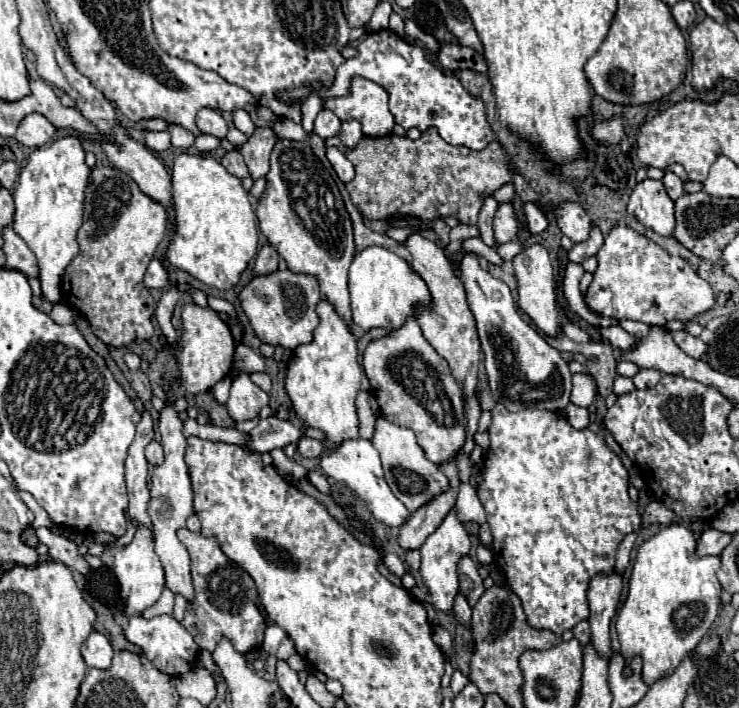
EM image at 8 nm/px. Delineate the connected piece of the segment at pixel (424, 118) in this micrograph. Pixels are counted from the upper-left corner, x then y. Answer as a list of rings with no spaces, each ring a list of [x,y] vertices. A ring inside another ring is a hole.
[[[392,29],[372,31],[366,35],[362,43],[356,47],[358,55],[344,61],[336,69],[336,77],[330,87],[320,85],[316,89],[316,95],[324,101],[330,97],[346,97],[350,95],[350,85],[354,77],[364,77],[368,81],[374,81],[386,89],[390,95],[390,107],[392,115],[398,125],[404,129],[420,129],[422,133],[426,129],[436,127],[438,135],[450,143],[450,145],[464,145],[468,149],[480,151],[490,141],[494,141],[494,131],[490,123],[486,121],[486,107],[480,97],[470,95],[456,75],[446,73],[432,65],[424,51],[418,45],[406,43],[400,35],[396,35]]]

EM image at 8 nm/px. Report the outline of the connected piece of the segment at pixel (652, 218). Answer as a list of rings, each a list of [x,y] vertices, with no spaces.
[[[644,179],[640,181],[628,201],[628,213],[632,213],[644,227],[660,233],[672,235],[674,229],[674,203],[666,193],[662,181]]]

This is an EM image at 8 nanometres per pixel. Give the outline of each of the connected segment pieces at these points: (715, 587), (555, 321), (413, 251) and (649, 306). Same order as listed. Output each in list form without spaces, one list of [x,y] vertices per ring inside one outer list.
[[[686,525],[660,527],[660,531],[652,539],[640,545],[628,585],[628,597],[616,615],[616,631],[622,647],[620,653],[626,661],[624,677],[630,677],[634,673],[628,669],[628,661],[642,657],[642,681],[646,681],[646,685],[652,685],[654,681],[674,673],[674,669],[696,649],[698,641],[708,633],[710,625],[716,619],[716,605],[720,605],[722,587],[716,577],[718,569],[718,557],[696,555],[696,539]]]
[[[532,245],[522,253],[518,253],[512,265],[514,265],[514,275],[518,279],[518,307],[532,319],[532,323],[536,323],[540,331],[544,331],[550,337],[558,337],[562,329],[562,319],[556,307],[556,285],[548,251],[542,245]]]
[[[412,233],[404,243],[402,243],[410,255],[410,267],[414,269],[414,273],[418,273],[424,283],[430,289],[432,301],[430,305],[422,305],[416,309],[414,317],[420,325],[420,329],[424,331],[424,337],[428,339],[428,343],[438,351],[438,355],[442,355],[450,369],[454,379],[458,381],[458,385],[462,387],[466,397],[474,395],[476,389],[476,377],[478,377],[478,365],[480,365],[480,341],[478,341],[478,333],[476,333],[476,321],[472,311],[468,309],[466,303],[466,293],[464,287],[458,279],[458,275],[452,271],[444,249],[438,247],[438,243],[422,237],[420,233]]]
[[[618,225],[606,235],[596,259],[598,269],[584,295],[584,303],[602,317],[616,321],[632,319],[650,327],[664,327],[674,319],[692,321],[710,311],[716,303],[710,283],[698,277],[682,257],[672,257],[654,241],[626,225]]]

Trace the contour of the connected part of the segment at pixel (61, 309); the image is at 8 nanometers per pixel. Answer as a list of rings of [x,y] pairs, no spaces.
[[[56,303],[54,309],[52,309],[52,313],[50,313],[50,317],[52,317],[58,325],[72,325],[72,323],[74,323],[74,313],[72,313],[70,307],[64,305],[64,303]]]

